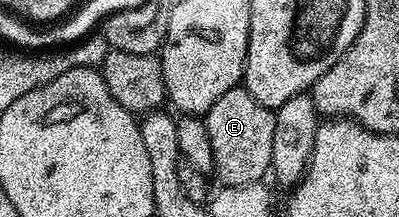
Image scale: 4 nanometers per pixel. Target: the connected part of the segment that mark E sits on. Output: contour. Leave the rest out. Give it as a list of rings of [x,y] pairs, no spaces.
[[[243,85],[230,88],[230,92],[214,100],[203,120],[206,132],[210,132],[210,148],[214,148],[214,174],[223,185],[254,184],[271,171],[275,119],[275,113],[258,104]]]

